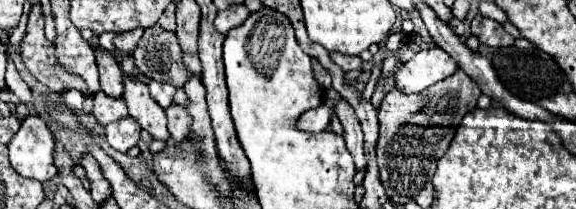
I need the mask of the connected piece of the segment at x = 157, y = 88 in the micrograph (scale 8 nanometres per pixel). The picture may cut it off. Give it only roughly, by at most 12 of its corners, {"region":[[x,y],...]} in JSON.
{"region":[[149,82],[153,100],[167,108],[173,102],[175,88],[163,82]]}

